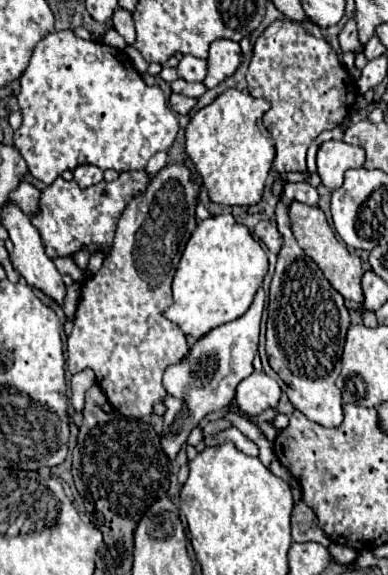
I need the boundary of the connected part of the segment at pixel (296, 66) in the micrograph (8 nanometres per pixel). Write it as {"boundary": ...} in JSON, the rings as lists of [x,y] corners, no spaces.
{"boundary":[[[273,21],[263,35],[257,39],[253,47],[253,57],[249,63],[249,75],[247,75],[247,91],[253,97],[263,97],[269,101],[271,109],[263,115],[263,125],[275,139],[275,159],[273,169],[275,171],[305,171],[305,153],[307,147],[315,141],[315,137],[321,131],[337,127],[343,117],[351,111],[353,103],[357,101],[357,87],[353,77],[347,73],[343,63],[339,61],[337,53],[331,49],[331,45],[325,39],[315,39],[313,35],[305,33],[303,27],[299,27],[293,21]]]}

